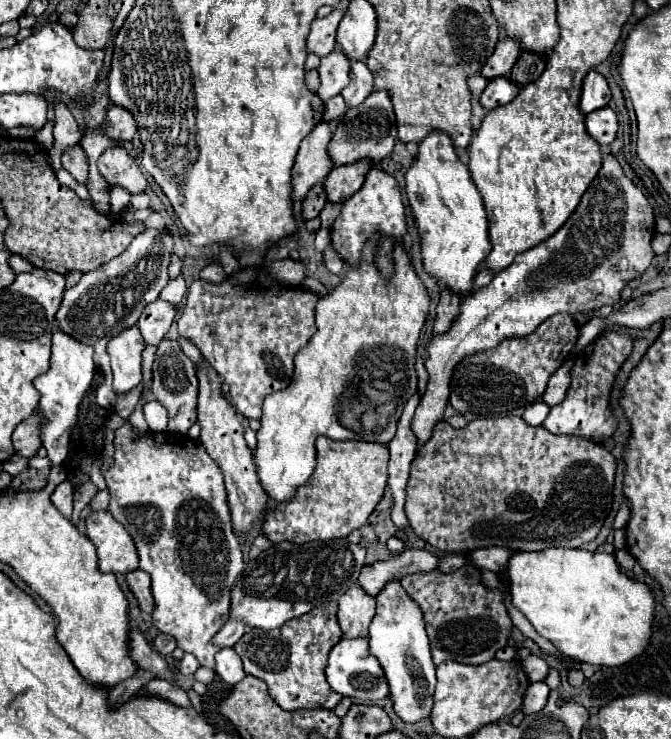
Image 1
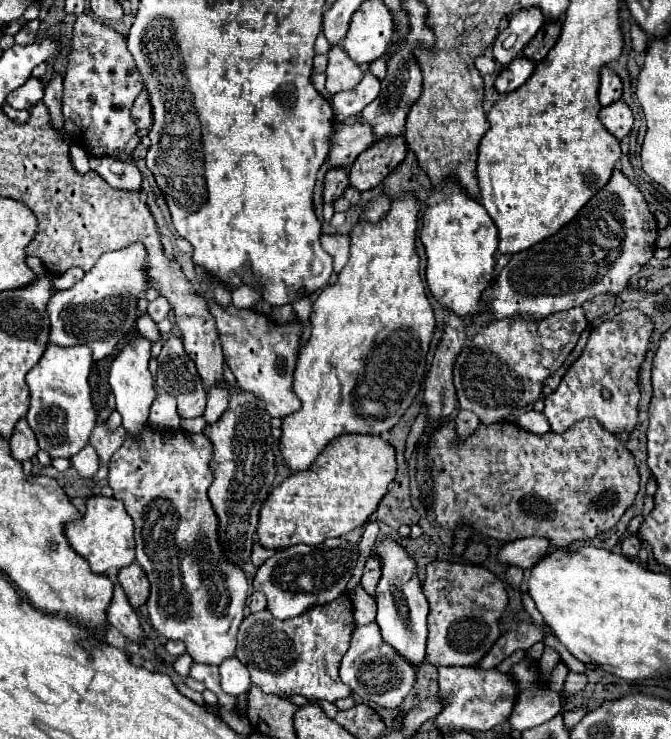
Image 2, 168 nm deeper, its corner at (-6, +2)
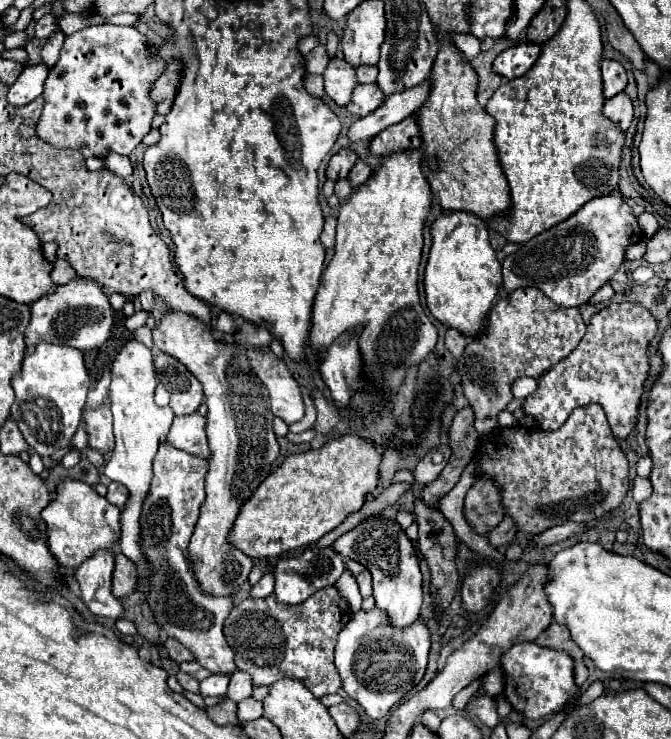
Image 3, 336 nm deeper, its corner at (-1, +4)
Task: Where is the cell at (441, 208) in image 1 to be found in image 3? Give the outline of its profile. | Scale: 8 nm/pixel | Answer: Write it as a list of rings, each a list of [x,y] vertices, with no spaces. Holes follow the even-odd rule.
[[[445,212],[431,226],[433,246],[425,270],[425,294],[429,312],[445,326],[477,338],[487,328],[487,314],[503,282],[501,264],[489,244],[489,230],[483,220],[467,212]]]

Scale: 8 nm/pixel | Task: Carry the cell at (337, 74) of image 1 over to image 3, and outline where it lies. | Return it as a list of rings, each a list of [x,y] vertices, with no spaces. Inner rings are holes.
[[[333,58],[323,74],[325,78],[325,92],[337,106],[347,106],[357,84],[355,70],[341,58]]]

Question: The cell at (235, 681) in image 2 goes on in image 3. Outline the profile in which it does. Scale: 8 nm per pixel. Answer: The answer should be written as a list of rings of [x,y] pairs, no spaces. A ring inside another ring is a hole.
[[[209,676],[201,682],[199,686],[199,694],[205,696],[223,696],[227,694],[227,686],[229,686],[229,676]]]

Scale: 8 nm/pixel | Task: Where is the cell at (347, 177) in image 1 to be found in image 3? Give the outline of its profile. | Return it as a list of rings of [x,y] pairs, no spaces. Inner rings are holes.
[[[411,114],[399,124],[393,124],[385,130],[381,130],[373,142],[371,142],[371,152],[373,154],[389,154],[389,152],[399,152],[407,148],[419,148],[421,146],[421,132],[417,126],[417,116]]]

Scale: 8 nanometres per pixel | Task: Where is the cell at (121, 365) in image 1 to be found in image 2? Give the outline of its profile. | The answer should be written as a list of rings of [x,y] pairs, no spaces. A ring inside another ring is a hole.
[[[136,338],[134,342],[126,344],[120,350],[120,354],[114,358],[114,362],[110,366],[108,380],[110,380],[110,388],[116,396],[116,410],[122,416],[122,426],[126,428],[126,432],[134,434],[134,436],[138,436],[140,430],[148,424],[148,410],[156,398],[154,380],[148,370],[148,362],[150,362],[150,342],[146,338]]]

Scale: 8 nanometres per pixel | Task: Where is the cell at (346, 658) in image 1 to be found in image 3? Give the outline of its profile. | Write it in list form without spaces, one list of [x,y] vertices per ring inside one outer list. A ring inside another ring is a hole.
[[[359,610],[337,636],[335,666],[343,680],[343,690],[367,712],[369,718],[383,718],[413,686],[417,686],[427,668],[429,628],[417,618],[405,628],[391,624],[387,612]]]

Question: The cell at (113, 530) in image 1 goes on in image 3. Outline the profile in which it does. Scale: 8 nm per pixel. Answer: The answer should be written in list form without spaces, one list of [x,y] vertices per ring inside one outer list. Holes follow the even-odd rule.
[[[65,478],[55,486],[49,506],[41,512],[47,524],[47,546],[59,566],[77,570],[97,550],[113,548],[119,540],[119,508],[99,496],[87,482]]]

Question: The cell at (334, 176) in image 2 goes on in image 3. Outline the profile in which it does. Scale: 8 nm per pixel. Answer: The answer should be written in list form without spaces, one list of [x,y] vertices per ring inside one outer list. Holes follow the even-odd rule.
[[[351,148],[339,150],[339,152],[329,160],[327,178],[329,178],[329,180],[347,178],[347,174],[349,174],[349,170],[353,168],[355,160],[357,160],[357,152],[355,152],[355,150],[351,150]]]

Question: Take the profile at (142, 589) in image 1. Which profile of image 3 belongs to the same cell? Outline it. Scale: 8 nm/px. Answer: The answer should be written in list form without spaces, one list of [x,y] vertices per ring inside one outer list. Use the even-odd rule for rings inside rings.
[[[121,552],[115,554],[115,572],[113,572],[113,594],[123,598],[137,590],[137,570],[135,564]]]

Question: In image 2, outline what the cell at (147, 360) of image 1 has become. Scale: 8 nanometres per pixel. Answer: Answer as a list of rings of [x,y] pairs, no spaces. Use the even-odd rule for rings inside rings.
[[[148,314],[140,316],[140,322],[138,322],[138,330],[140,330],[140,334],[142,334],[144,338],[148,338],[152,344],[156,344],[156,342],[162,338],[162,334],[160,334],[158,326],[156,326],[156,324],[150,320],[150,316],[148,316]]]

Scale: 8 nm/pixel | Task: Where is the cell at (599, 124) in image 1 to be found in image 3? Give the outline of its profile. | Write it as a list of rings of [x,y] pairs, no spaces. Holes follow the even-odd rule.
[[[619,92],[617,96],[609,98],[603,106],[603,114],[613,120],[615,124],[621,126],[621,130],[625,132],[633,120],[633,104],[629,100],[629,96],[625,92]]]

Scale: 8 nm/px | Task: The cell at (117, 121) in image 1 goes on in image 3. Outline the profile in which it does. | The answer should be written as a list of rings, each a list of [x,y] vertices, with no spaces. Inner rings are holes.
[[[173,60],[173,64],[167,66],[167,72],[163,72],[163,76],[155,82],[151,98],[157,102],[157,114],[167,114],[171,110],[181,82],[181,72],[183,64],[179,60]]]

